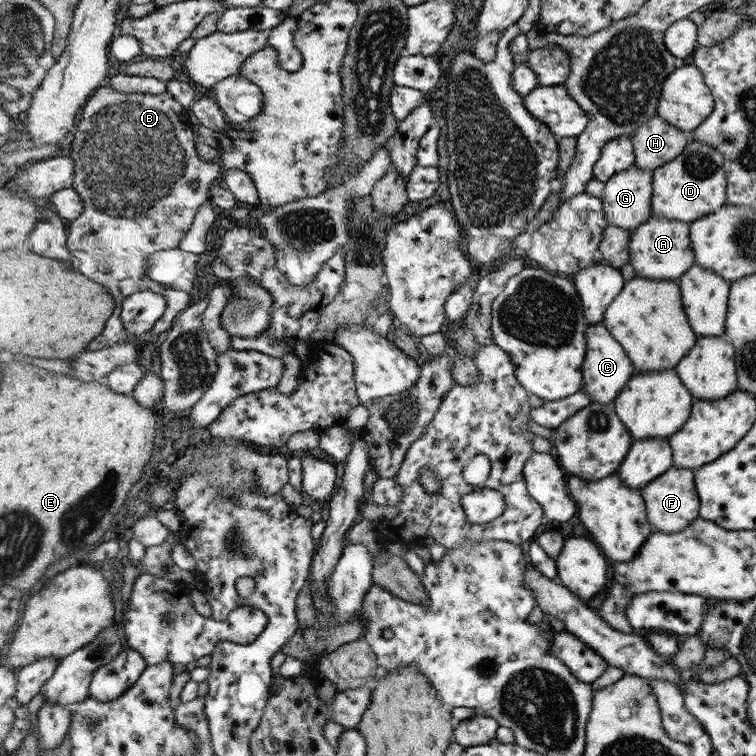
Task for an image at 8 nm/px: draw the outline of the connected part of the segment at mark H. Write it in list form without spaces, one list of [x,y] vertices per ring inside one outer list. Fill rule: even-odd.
[[[657,114],[630,137],[635,149],[635,165],[652,170],[674,160],[690,142],[689,135]]]

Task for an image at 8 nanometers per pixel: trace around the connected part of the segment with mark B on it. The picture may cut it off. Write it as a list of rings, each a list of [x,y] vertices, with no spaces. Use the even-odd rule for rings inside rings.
[[[112,87],[106,88],[110,96],[108,104],[100,108],[99,112],[90,117],[90,110],[84,110],[84,116],[80,121],[78,133],[72,141],[72,150],[69,155],[75,160],[75,189],[86,201],[85,213],[76,220],[71,221],[69,228],[69,248],[73,256],[79,261],[82,273],[88,278],[108,287],[116,298],[118,308],[108,322],[103,334],[92,344],[90,350],[104,350],[118,346],[127,340],[136,345],[154,340],[162,332],[170,331],[181,315],[188,309],[192,294],[188,291],[176,291],[167,285],[162,285],[148,276],[148,262],[150,256],[156,252],[168,251],[181,247],[183,241],[189,236],[189,232],[195,226],[195,218],[202,205],[210,202],[210,185],[219,177],[220,166],[216,163],[204,162],[200,158],[200,152],[196,148],[195,124],[193,122],[192,109],[185,107],[170,91],[162,96],[138,96],[128,94],[128,100],[118,102]],[[194,182],[199,185],[194,187]],[[142,291],[154,291],[166,296],[168,310],[154,330],[133,336],[126,330],[122,322],[122,302],[128,296]]]

